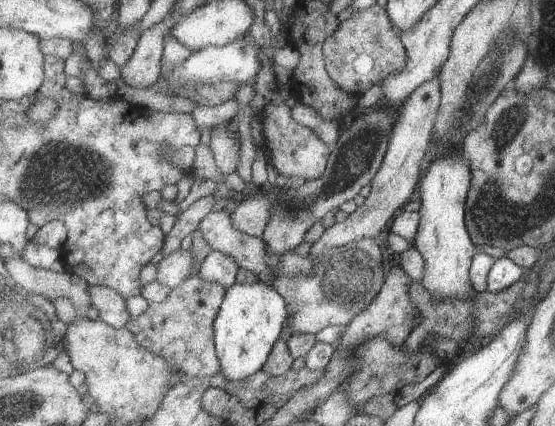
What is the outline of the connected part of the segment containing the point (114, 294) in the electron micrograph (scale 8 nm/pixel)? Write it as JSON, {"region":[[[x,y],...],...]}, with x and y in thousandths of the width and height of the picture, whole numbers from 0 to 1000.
{"region":[[[171,669],[164,671],[159,690],[168,700],[166,718],[178,728],[180,751],[193,756],[196,765],[225,772],[240,746],[229,728],[227,702],[211,681]]]}

